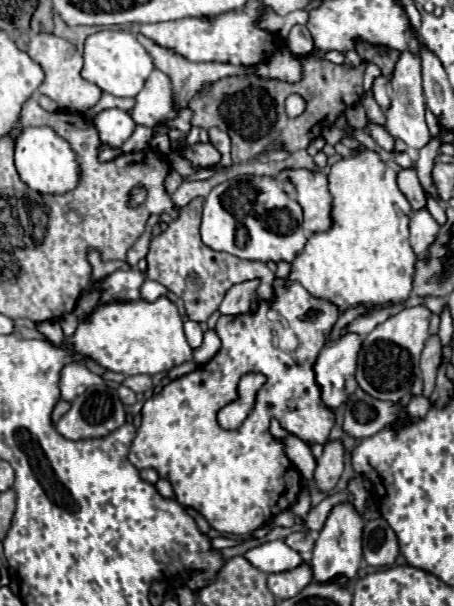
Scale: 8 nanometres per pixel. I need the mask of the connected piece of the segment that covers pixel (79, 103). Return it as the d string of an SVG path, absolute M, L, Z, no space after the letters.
M35 34L29 42L27 54L45 72L45 80L39 86L39 92L49 96L53 102L57 102L61 110L65 110L65 112L85 112L87 108L91 108L99 100L101 88L81 78L79 72L83 68L83 56L77 52L77 48L71 42L57 38L53 34Z

